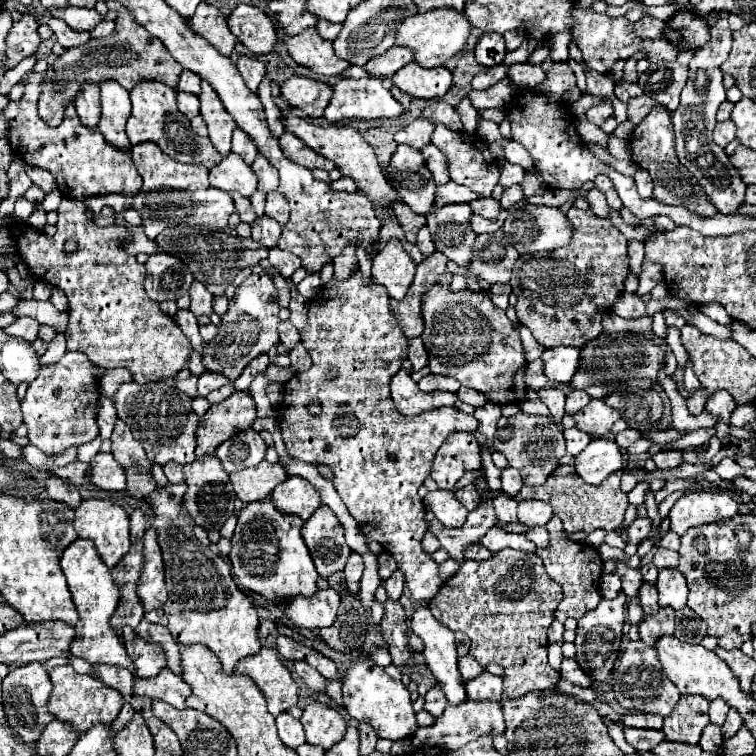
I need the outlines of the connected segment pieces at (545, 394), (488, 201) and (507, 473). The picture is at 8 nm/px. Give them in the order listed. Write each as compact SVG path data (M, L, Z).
M540 389L538 391L538 397L550 409L552 417L556 421L560 421L562 415L564 415L564 399L566 399L564 391L562 389Z
M492 197L476 199L476 201L470 203L470 207L472 207L472 211L474 211L476 215L482 215L482 217L486 217L486 219L494 219L494 217L502 211L500 203L498 203L496 199L492 199Z
M504 467L500 479L502 479L502 491L508 495L516 495L522 487L522 477L514 467Z

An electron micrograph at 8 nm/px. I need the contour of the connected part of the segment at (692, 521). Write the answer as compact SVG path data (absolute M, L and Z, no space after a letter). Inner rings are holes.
M694 491L682 495L670 509L670 529L682 535L686 529L734 517L738 501L726 491Z

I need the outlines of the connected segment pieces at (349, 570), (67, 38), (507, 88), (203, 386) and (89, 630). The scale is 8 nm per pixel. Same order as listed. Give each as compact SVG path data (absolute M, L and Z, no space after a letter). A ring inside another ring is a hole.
M352 551L352 555L348 557L348 563L346 563L346 569L344 569L344 579L352 593L358 593L362 571L364 571L364 557L360 553Z
M36 17L36 19L38 19L38 23L46 23L56 33L58 43L66 49L78 47L78 45L90 41L90 33L78 33L78 31L70 29L62 19L54 19L54 17Z
M506 78L484 91L472 89L467 97L480 113L484 111L484 109L503 108L506 107L506 105L512 101L512 97L514 97L514 86L512 86L511 81Z
M202 373L200 381L198 381L198 395L206 397L210 391L222 387L222 385L232 385L232 379L228 379L224 373Z
M78 537L72 545L68 545L64 549L62 559L60 559L60 567L62 567L64 575L66 575L68 589L72 593L72 601L74 601L78 617L80 617L78 623L76 623L76 641L70 645L70 653L74 657L86 659L88 663L120 665L120 667L126 667L126 669L130 669L134 673L134 665L132 665L130 657L126 655L120 637L108 625L108 619L112 617L112 613L114 613L114 609L118 605L120 589L112 581L110 569L106 567L102 557L98 557L98 551L94 549L94 543L90 543L88 539Z

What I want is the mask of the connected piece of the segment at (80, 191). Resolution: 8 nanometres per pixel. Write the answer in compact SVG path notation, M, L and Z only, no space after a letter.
M28 71L22 79L22 99L10 101L2 111L2 115L10 119L6 139L14 155L32 167L50 171L58 183L62 197L66 199L86 201L88 197L104 193L122 193L130 199L138 195L138 189L142 189L142 177L132 163L132 151L114 149L114 145L110 145L98 129L86 129L86 125L82 125L82 121L78 121L78 115L74 113L74 103L66 105L64 121L58 127L48 127L38 117L36 103L40 97L42 81L46 81L46 73Z

